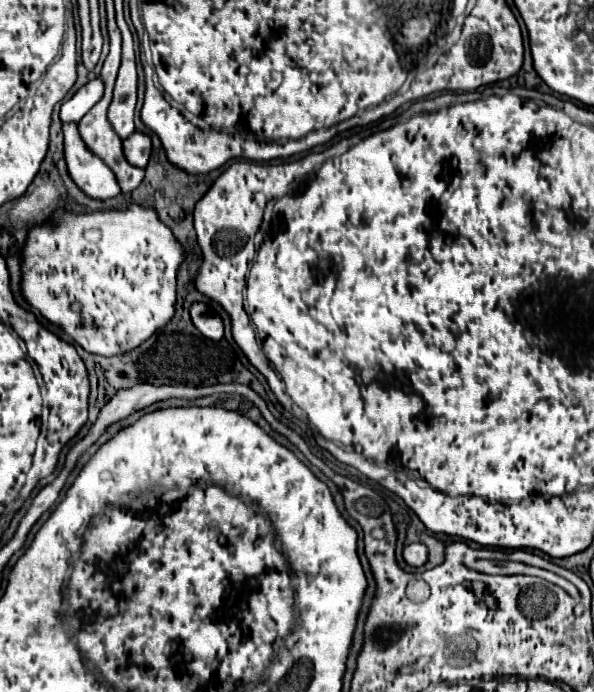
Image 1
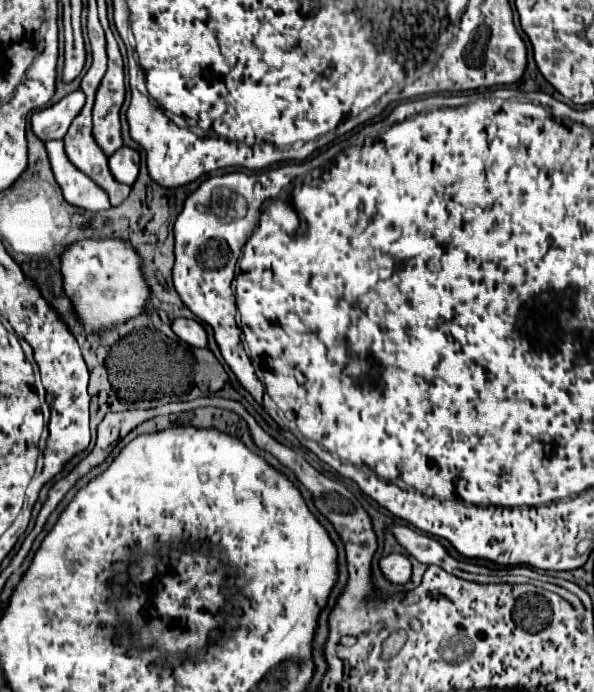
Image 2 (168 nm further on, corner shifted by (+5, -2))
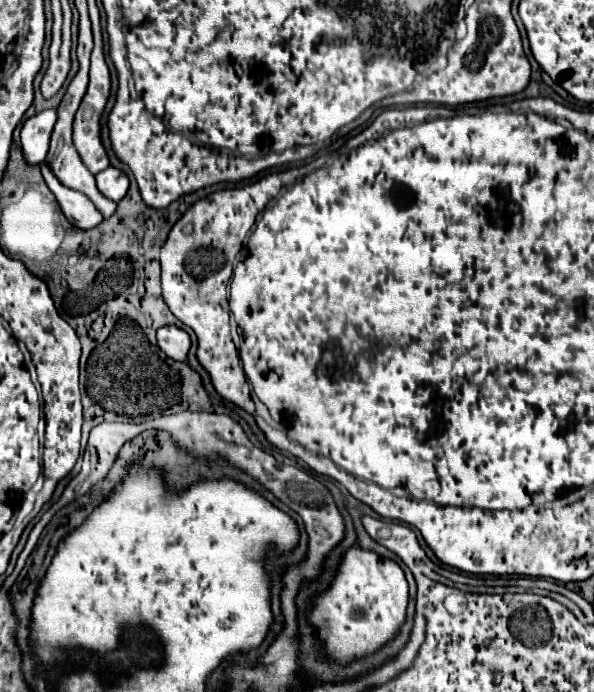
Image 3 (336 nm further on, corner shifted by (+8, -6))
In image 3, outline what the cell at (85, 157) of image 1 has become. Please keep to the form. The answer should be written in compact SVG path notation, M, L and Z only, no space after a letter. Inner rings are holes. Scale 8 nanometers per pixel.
M42 162L40 166L42 166L42 176L44 176L48 188L56 196L66 220L72 226L88 230L104 220L104 216L96 210L96 206L92 206L90 198L84 198L84 194L80 194L78 190L68 190L62 182L56 182L56 176L52 174L52 170L46 162Z

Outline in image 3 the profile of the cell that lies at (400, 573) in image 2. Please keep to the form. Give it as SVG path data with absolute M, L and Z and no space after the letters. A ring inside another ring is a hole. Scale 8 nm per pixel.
M352 548L346 552L336 580L316 598L310 622L318 626L326 650L336 660L350 660L386 644L404 622L408 604L408 582L402 568L376 552Z

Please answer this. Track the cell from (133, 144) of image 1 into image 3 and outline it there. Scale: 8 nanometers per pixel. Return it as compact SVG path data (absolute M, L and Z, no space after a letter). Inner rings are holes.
M108 166L108 170L96 174L96 186L98 186L98 190L106 198L110 198L114 202L118 202L120 198L124 198L124 194L128 192L128 184L130 184L128 178L118 168L114 168L114 166Z

